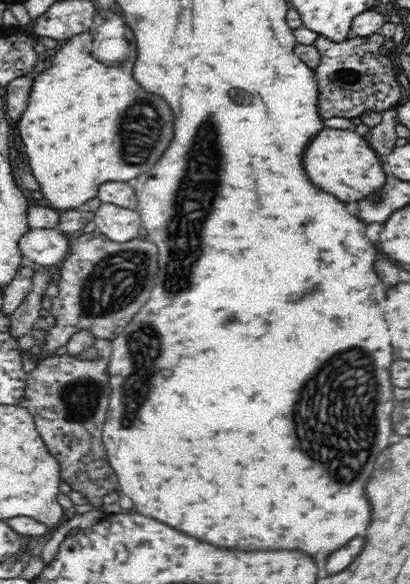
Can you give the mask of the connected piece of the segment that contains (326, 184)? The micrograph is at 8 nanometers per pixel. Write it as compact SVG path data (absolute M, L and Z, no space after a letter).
M323 129L315 136L305 152L305 171L311 181L323 191L333 194L348 206L378 192L388 180L386 165L367 143L367 140L352 129Z

